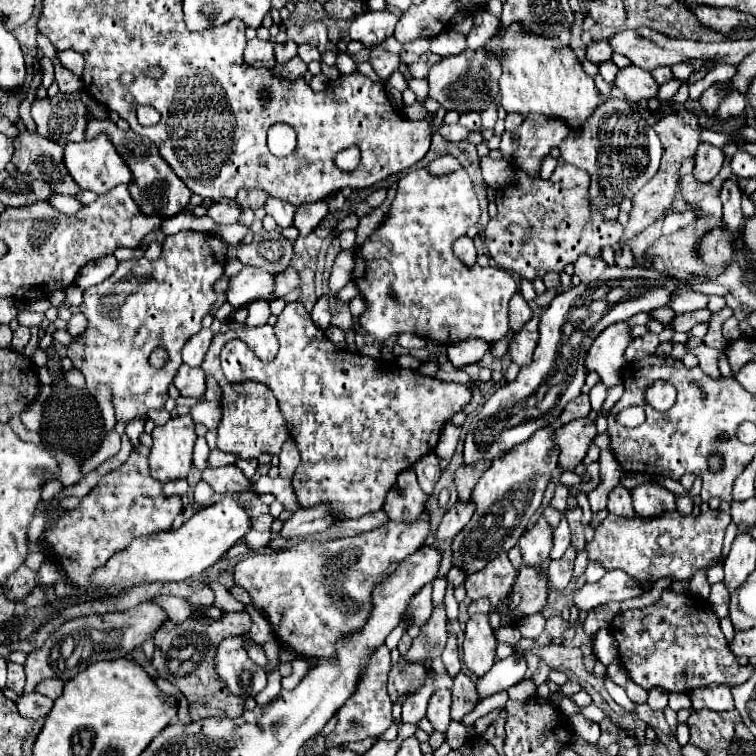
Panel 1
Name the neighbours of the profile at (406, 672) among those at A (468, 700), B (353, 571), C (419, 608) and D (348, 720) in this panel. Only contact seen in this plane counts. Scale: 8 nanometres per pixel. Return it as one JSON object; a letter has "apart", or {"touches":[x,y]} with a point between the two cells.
{"A":"apart","B":"apart","C":"apart","D":{"touches":[387,685]}}

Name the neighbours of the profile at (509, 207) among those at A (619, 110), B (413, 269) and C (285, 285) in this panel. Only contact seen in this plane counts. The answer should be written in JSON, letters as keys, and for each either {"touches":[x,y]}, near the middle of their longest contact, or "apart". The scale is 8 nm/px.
{"A":{"touches":[588,185]},"B":{"touches":[504,269]},"C":"apart"}

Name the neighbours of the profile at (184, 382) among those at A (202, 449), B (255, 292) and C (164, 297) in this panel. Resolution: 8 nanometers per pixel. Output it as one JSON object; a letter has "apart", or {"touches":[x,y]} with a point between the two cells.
{"A":"apart","B":"apart","C":{"touches":[176,372]}}

